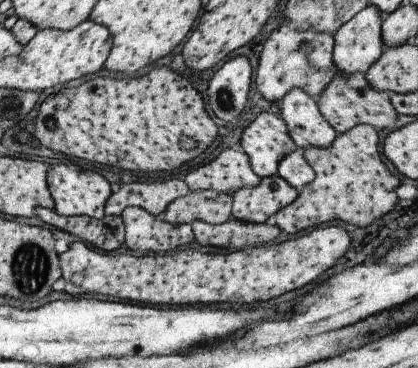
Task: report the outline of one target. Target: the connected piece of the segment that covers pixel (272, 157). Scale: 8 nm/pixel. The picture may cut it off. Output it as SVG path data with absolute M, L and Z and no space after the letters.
M271 113L258 115L243 131L240 144L249 156L252 170L262 179L276 175L285 156L302 150L292 140L282 117Z

